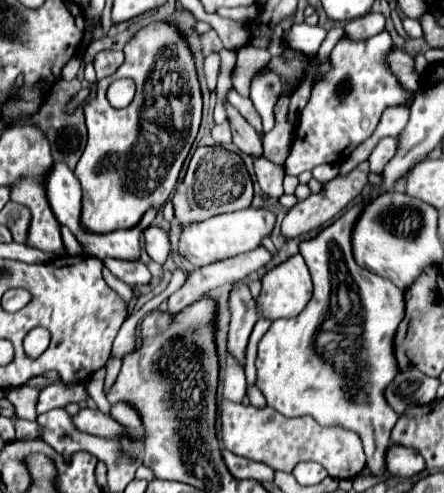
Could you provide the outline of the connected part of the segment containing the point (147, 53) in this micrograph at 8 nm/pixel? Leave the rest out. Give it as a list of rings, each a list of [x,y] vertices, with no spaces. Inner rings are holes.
[[[164,21],[144,27],[124,47],[124,55],[126,59],[120,69],[98,81],[96,97],[84,105],[88,143],[74,169],[82,185],[80,225],[96,235],[132,229],[148,207],[162,207],[166,203],[178,183],[182,163],[194,143],[202,115],[196,67],[174,27]],[[120,77],[130,77],[136,83],[136,97],[124,109],[112,107],[106,99],[110,83]],[[160,141],[162,171],[150,167],[152,155],[160,151]]]

